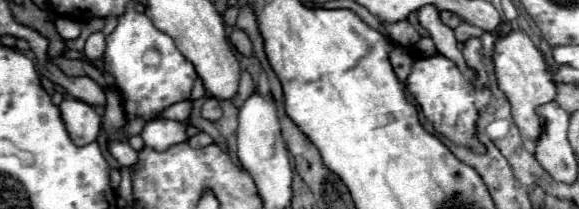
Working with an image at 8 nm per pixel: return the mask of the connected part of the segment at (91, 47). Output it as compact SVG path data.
M95 32L95 34L91 34L89 38L87 38L87 44L85 44L85 56L89 58L89 60L99 60L99 58L103 58L103 54L105 54L105 36L101 34L101 32Z

